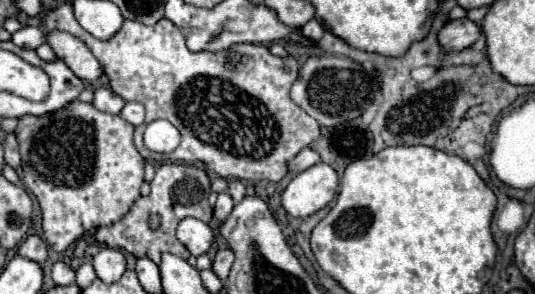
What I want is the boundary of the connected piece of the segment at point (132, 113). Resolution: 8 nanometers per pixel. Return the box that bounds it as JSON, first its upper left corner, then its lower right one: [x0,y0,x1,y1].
[120,102,144,126]

